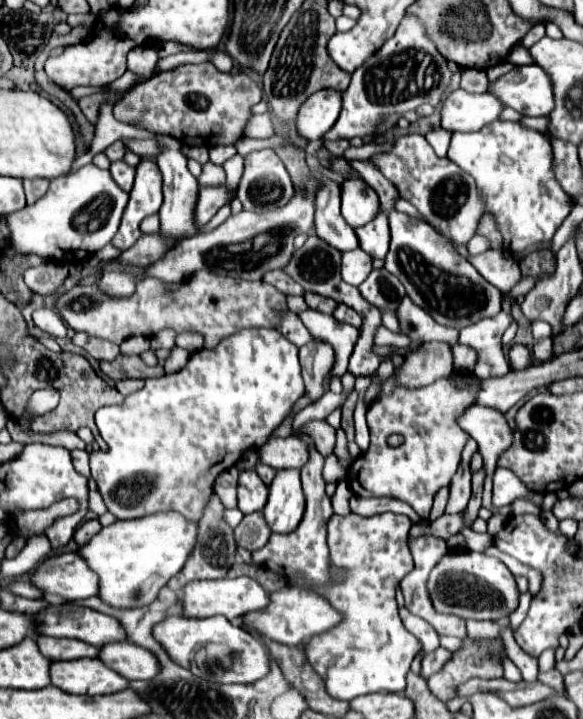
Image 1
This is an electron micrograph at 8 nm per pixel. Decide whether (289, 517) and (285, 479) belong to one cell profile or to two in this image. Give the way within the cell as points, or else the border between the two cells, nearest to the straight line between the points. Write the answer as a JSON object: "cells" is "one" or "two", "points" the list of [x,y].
{"cells":"one","points":[[294,497]]}

